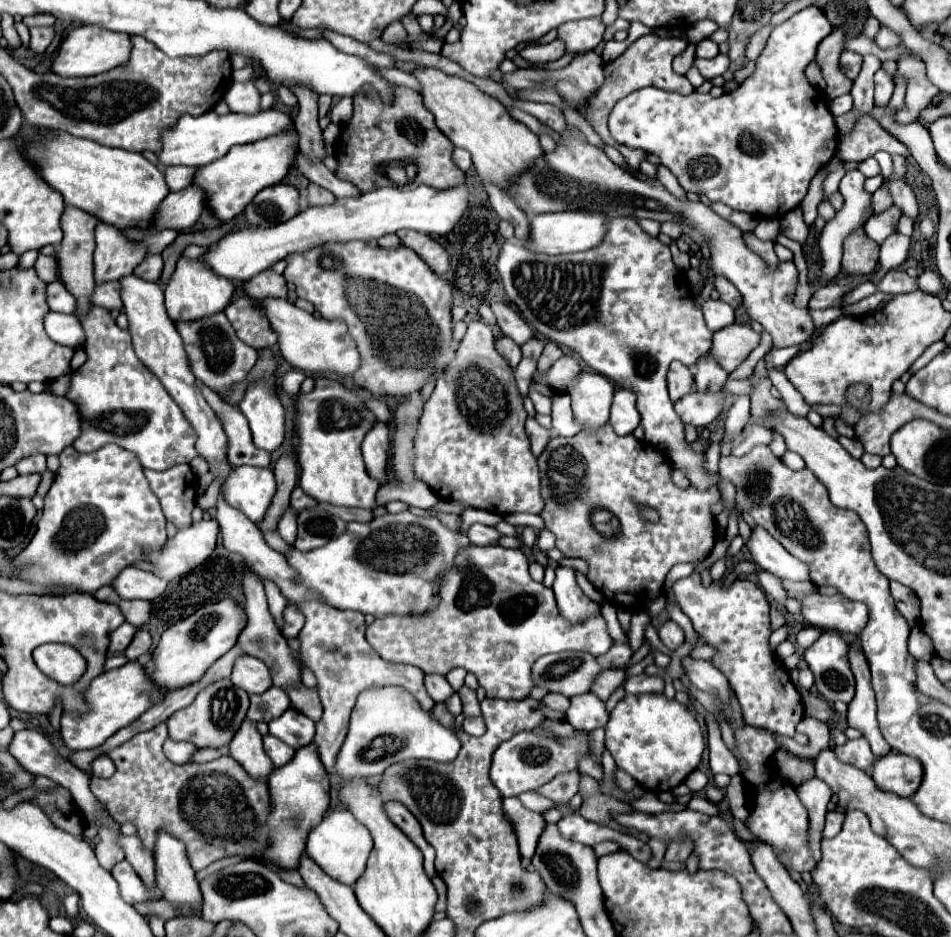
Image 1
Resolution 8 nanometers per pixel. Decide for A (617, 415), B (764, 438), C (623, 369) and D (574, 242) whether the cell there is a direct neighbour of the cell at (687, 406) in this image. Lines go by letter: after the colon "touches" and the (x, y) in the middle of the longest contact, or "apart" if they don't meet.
A: apart
B: apart
C: touches (677, 414)
D: apart

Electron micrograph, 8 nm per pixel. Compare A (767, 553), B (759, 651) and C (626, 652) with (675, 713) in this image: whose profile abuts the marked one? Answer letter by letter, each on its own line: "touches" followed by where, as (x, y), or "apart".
A: apart
B: apart
C: apart

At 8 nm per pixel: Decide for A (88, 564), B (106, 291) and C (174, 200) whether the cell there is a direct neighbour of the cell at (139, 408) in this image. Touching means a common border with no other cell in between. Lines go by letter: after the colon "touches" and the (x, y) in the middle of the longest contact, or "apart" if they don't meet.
A: touches (106, 445)
B: touches (101, 307)
C: apart

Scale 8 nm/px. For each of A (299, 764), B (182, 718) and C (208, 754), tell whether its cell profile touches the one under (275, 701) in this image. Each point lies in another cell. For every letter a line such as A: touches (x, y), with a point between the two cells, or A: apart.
A: apart
B: touches (248, 706)
C: apart

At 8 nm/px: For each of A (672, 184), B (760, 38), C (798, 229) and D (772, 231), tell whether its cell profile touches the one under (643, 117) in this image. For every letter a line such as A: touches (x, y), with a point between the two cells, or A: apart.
A: touches (675, 177)
B: touches (765, 44)
C: touches (788, 211)
D: touches (769, 217)

